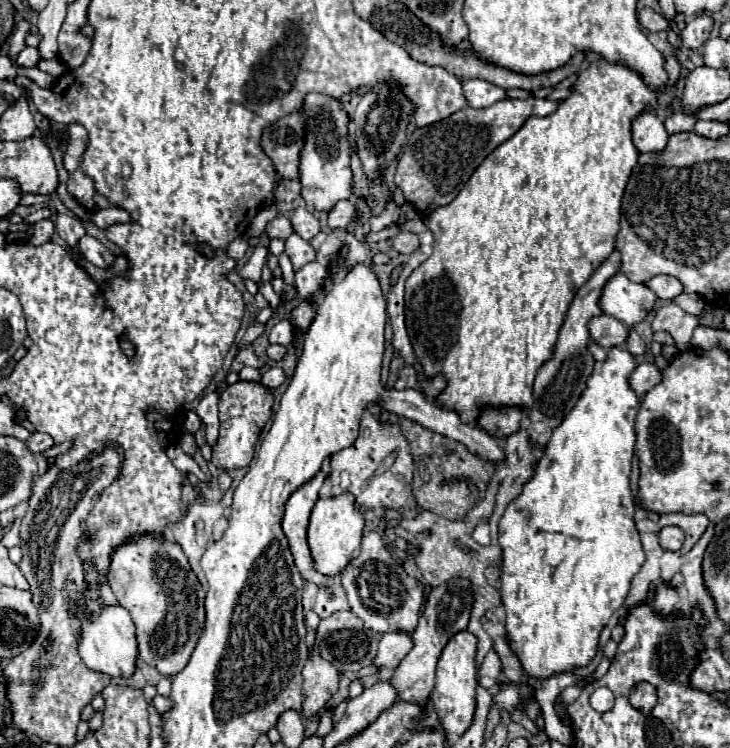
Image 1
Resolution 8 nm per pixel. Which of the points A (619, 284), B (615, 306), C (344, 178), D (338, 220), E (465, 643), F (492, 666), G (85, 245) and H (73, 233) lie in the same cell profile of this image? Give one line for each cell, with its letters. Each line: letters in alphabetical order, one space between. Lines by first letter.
A B
C
D
E
F
G
H

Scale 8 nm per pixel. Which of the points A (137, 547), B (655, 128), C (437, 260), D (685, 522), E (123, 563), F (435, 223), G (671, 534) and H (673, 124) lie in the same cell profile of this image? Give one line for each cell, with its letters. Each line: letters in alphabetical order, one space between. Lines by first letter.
A E
B
C F
D
G
H

